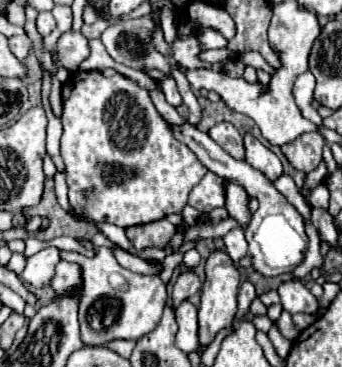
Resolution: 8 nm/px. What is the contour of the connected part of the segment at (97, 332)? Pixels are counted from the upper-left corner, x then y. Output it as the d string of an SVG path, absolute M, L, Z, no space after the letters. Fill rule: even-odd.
M97 248L93 258L77 252L61 251L62 260L74 262L83 268L83 296L79 300L79 324L83 344L103 344L115 338L137 340L155 330L167 302L167 290L159 276L135 274L119 266L111 248Z

